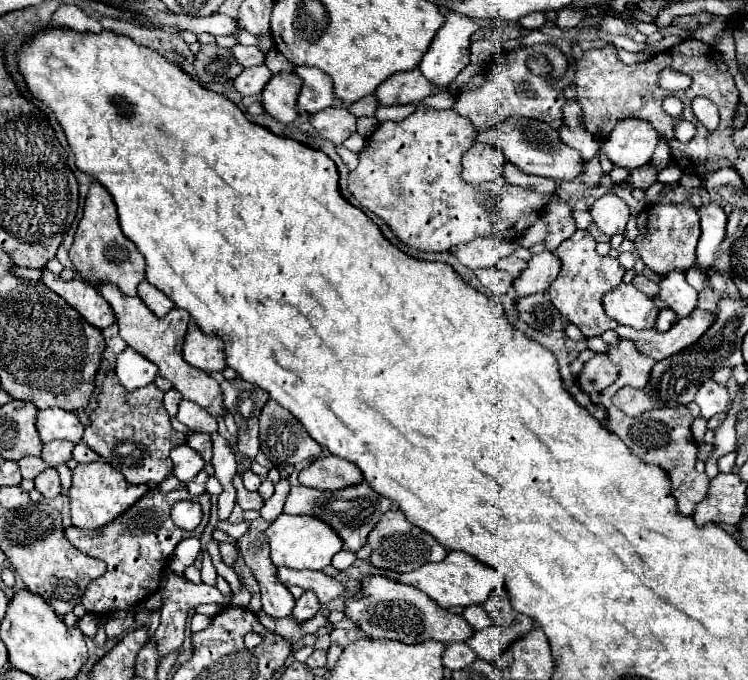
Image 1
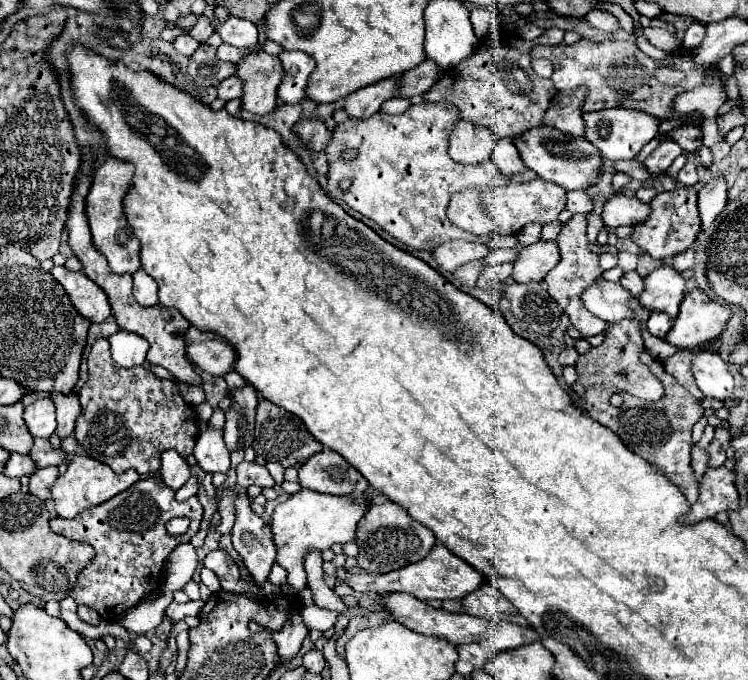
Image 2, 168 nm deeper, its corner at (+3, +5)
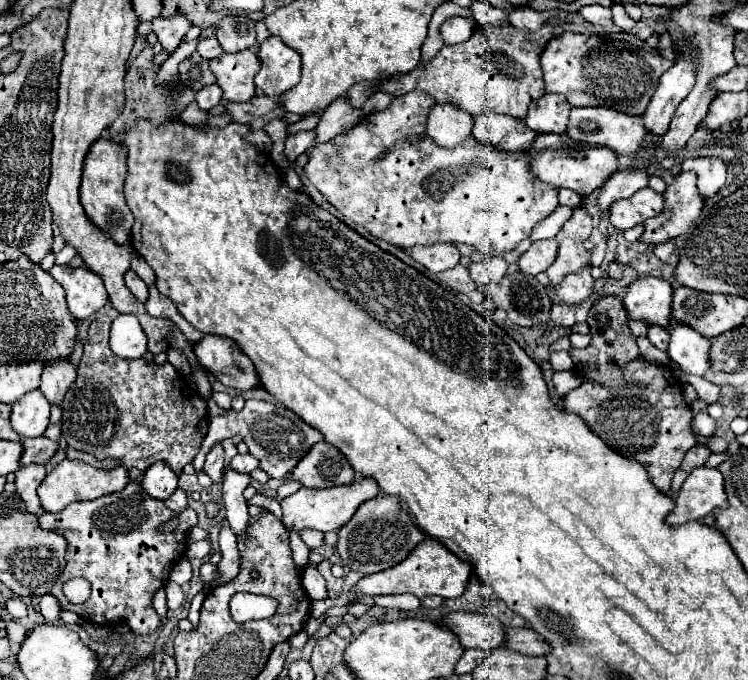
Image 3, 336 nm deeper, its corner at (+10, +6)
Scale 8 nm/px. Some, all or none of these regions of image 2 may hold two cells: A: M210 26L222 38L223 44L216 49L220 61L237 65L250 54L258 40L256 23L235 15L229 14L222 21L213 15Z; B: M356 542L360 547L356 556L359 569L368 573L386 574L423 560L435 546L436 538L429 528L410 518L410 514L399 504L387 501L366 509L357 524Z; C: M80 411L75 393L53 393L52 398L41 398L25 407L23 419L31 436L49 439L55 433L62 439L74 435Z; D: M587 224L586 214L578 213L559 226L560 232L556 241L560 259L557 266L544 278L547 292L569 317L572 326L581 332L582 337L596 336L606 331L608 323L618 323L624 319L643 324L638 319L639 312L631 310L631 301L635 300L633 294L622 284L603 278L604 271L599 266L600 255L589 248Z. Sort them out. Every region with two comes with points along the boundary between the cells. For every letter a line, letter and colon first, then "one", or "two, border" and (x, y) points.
A: two, border (223, 43), (230, 43), (236, 47), (248, 48), (250, 50)
B: one
C: two, border (52, 398), (55, 407), (55, 432)
D: two, border (602, 277), (582, 292), (581, 299), (582, 303), (595, 316), (608, 322)

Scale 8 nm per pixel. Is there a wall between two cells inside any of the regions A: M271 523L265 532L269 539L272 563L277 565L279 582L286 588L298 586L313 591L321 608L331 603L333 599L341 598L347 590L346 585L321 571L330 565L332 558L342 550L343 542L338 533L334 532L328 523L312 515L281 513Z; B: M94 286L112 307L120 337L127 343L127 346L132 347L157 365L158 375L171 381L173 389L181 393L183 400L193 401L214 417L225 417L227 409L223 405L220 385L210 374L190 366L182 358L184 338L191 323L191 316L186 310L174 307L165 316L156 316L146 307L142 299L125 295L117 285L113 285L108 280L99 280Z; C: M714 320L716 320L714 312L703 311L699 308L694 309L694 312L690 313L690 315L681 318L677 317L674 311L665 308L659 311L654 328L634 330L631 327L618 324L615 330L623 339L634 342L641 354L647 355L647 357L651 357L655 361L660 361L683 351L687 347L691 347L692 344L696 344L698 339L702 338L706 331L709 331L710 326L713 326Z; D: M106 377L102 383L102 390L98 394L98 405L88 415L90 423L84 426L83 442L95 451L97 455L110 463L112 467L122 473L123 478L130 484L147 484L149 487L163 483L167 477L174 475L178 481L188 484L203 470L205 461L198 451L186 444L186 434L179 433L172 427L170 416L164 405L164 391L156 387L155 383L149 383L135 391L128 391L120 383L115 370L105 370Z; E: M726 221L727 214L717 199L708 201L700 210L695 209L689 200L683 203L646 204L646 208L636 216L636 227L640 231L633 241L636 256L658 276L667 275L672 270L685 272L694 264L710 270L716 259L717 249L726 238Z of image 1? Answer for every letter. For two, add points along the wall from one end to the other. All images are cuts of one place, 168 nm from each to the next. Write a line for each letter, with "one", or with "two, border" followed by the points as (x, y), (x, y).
A: two, border (277, 567), (286, 566), (295, 569), (320, 570)
B: one
C: two, border (679, 319), (665, 331), (653, 328)
D: two, border (185, 444), (178, 444), (169, 453), (172, 474)
E: two, border (698, 210), (700, 233), (694, 251), (697, 263)

